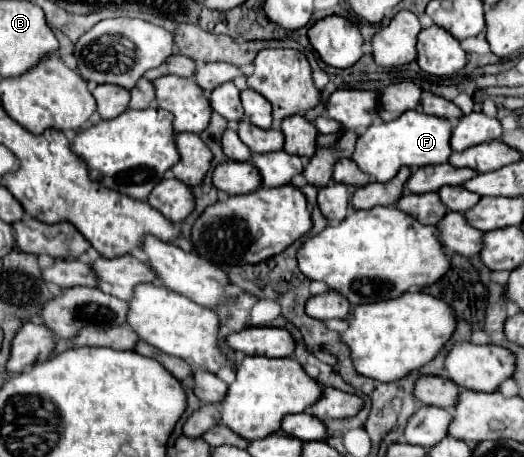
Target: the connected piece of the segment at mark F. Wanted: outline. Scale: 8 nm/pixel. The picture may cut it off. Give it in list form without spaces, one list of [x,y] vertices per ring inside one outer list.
[[[408,110],[394,122],[372,124],[370,128],[366,128],[356,142],[352,160],[372,180],[386,182],[396,176],[400,166],[420,168],[420,166],[428,166],[428,164],[448,162],[448,158],[452,154],[450,136],[452,136],[452,124],[446,118],[430,116],[420,110]]]

